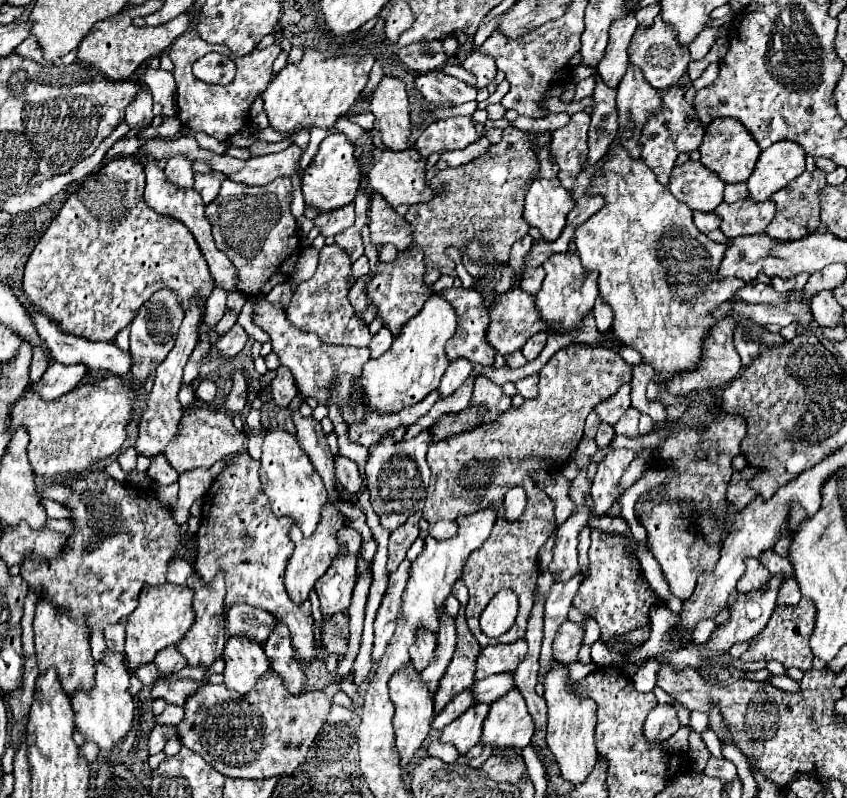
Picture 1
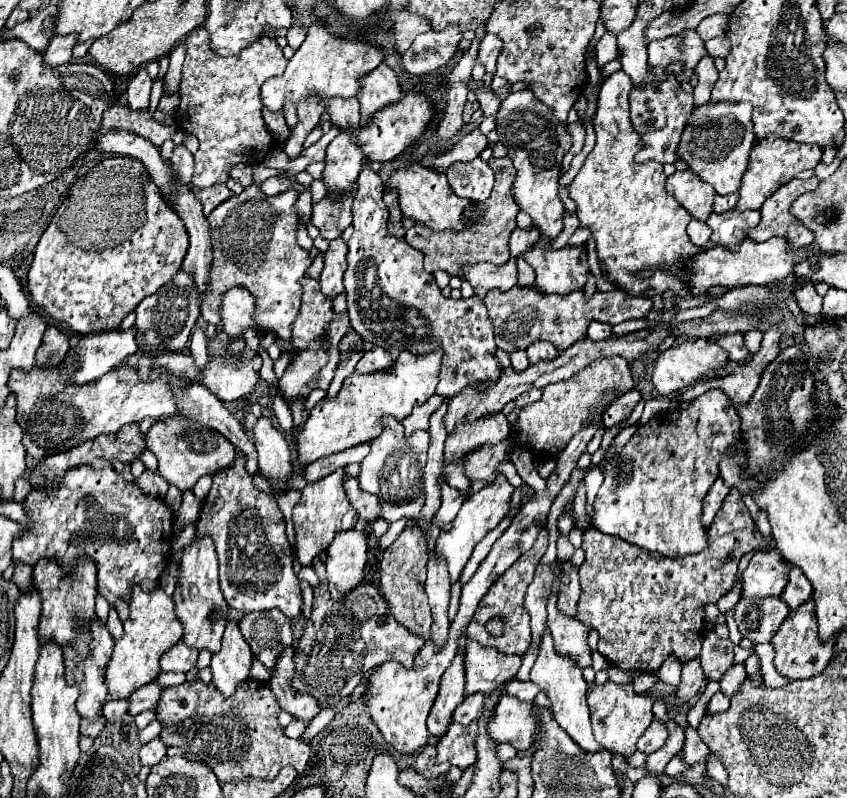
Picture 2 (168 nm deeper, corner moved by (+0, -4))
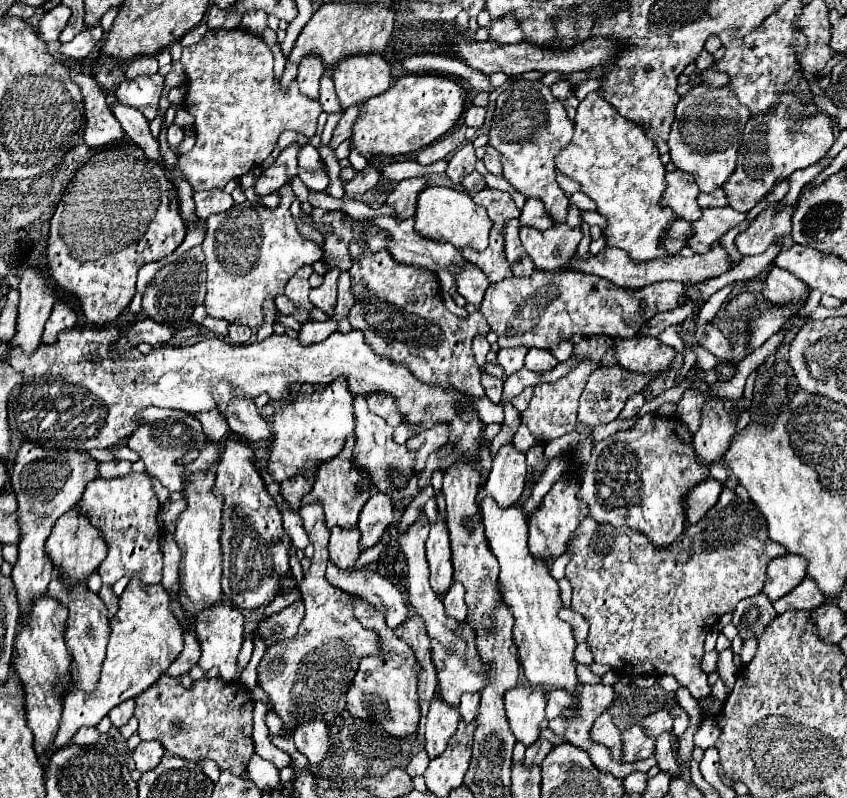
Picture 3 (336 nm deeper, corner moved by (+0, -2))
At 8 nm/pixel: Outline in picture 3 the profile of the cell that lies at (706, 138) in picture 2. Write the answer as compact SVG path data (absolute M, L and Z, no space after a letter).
M696 85L686 91L676 105L676 119L670 129L670 157L676 169L694 177L702 193L712 193L726 183L726 177L734 171L738 145L742 141L742 129L750 119L750 109L742 105L728 87L712 89L708 85Z

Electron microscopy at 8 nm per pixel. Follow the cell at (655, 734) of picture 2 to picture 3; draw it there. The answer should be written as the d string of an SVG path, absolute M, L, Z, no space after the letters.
M630 725L626 731L622 731L620 741L622 741L622 757L620 757L622 763L634 763L646 759L654 753L656 747L656 741L652 737L646 737L640 725Z

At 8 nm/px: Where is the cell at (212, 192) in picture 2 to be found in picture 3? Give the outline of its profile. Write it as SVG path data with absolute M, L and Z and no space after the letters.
M222 189L198 191L198 193L194 193L194 203L196 203L196 215L200 219L208 219L210 215L224 213L234 205L232 195L224 193Z

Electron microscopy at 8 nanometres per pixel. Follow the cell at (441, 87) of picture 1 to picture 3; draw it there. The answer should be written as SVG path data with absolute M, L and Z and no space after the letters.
M468 107L466 109L466 117L464 117L464 123L468 127L474 127L474 129L480 129L484 125L484 117L486 117L486 109L484 107Z

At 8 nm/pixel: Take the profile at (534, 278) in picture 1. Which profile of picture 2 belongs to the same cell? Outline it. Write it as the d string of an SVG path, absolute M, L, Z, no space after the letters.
M518 257L518 285L522 287L534 285L534 269L522 257Z

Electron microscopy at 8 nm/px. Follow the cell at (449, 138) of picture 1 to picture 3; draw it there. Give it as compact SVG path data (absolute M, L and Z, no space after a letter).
M466 143L466 145L460 147L460 149L454 153L454 157L450 159L448 169L446 169L446 175L448 175L448 179L450 179L454 185L460 185L460 183L464 181L464 177L474 171L474 165L476 165L474 147L472 147L472 143Z

